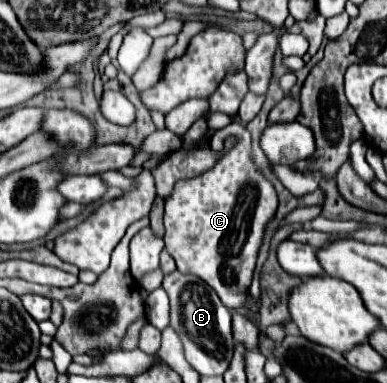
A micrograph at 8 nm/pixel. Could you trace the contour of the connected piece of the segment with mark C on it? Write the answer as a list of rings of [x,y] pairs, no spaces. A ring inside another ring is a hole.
[[[231,122],[213,136],[211,148],[221,150],[221,144],[229,136],[237,138],[233,150],[225,152],[213,170],[199,178],[177,182],[173,194],[165,200],[165,250],[175,258],[179,272],[205,280],[229,310],[249,308],[259,314],[249,286],[265,224],[277,210],[277,192],[251,160],[251,136],[247,128]]]

